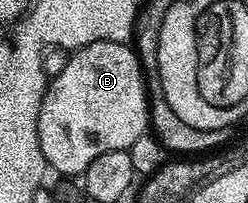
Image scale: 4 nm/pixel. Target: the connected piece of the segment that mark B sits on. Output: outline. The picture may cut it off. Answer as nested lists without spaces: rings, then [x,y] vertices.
[[[97,41],[91,45],[83,45],[80,49],[75,49],[68,56],[64,71],[60,75],[49,78],[46,94],[42,97],[40,103],[40,115],[38,116],[38,138],[40,139],[40,151],[44,155],[47,166],[51,170],[56,171],[58,175],[82,175],[85,173],[89,164],[94,159],[104,155],[108,151],[120,151],[121,149],[129,150],[132,143],[136,143],[136,139],[140,139],[140,135],[148,132],[150,124],[150,106],[146,95],[146,78],[142,75],[142,65],[138,60],[138,54],[129,44],[121,41]]]

